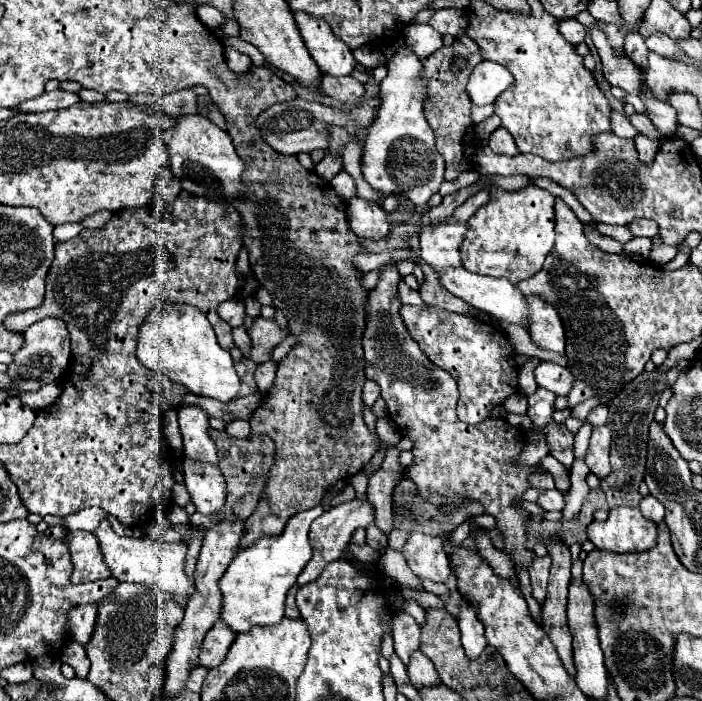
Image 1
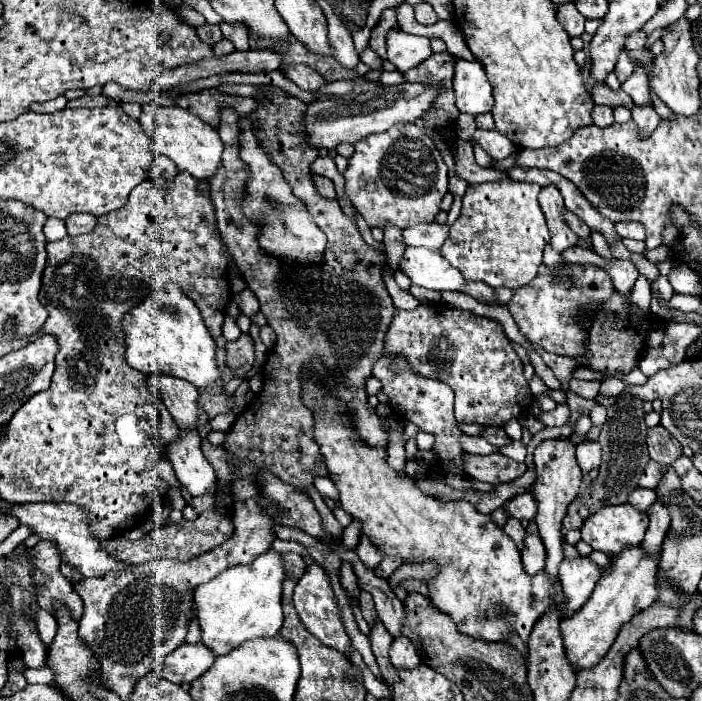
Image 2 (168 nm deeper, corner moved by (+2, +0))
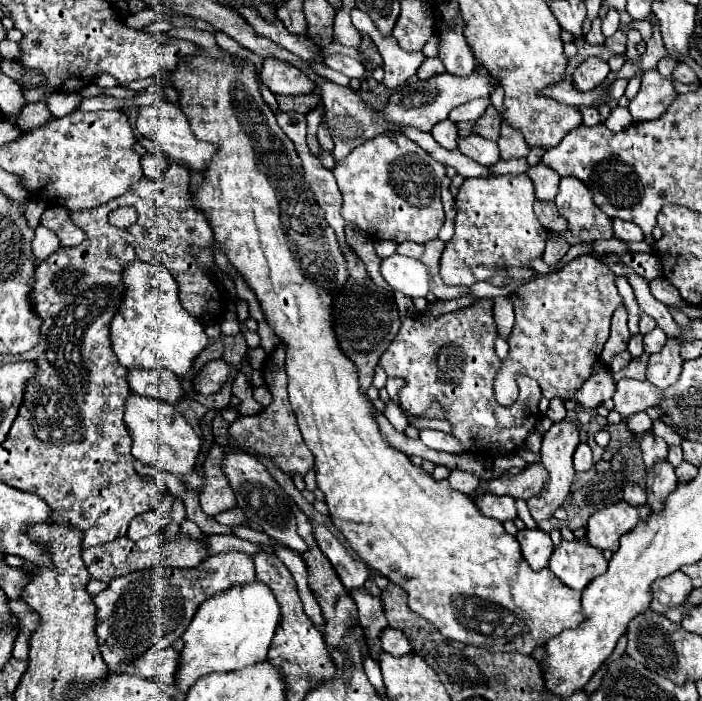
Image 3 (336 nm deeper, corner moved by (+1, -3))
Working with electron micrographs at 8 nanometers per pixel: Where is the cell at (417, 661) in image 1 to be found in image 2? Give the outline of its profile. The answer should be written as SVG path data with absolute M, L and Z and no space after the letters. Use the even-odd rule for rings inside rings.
M406 636L394 638L394 644L390 648L390 662L394 664L396 670L412 670L420 666L420 658Z

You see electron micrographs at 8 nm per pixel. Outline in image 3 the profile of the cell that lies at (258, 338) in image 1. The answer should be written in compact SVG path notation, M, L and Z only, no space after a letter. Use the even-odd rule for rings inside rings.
M217 359L217 361L211 361L207 363L193 379L193 389L201 395L211 395L211 393L217 393L219 387L225 383L227 375L229 375L231 367L223 361L223 359Z

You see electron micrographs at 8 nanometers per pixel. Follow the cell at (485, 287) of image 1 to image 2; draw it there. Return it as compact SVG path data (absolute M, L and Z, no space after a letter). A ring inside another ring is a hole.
M406 248L400 270L410 276L412 284L430 290L460 292L468 280L440 254L428 248Z

